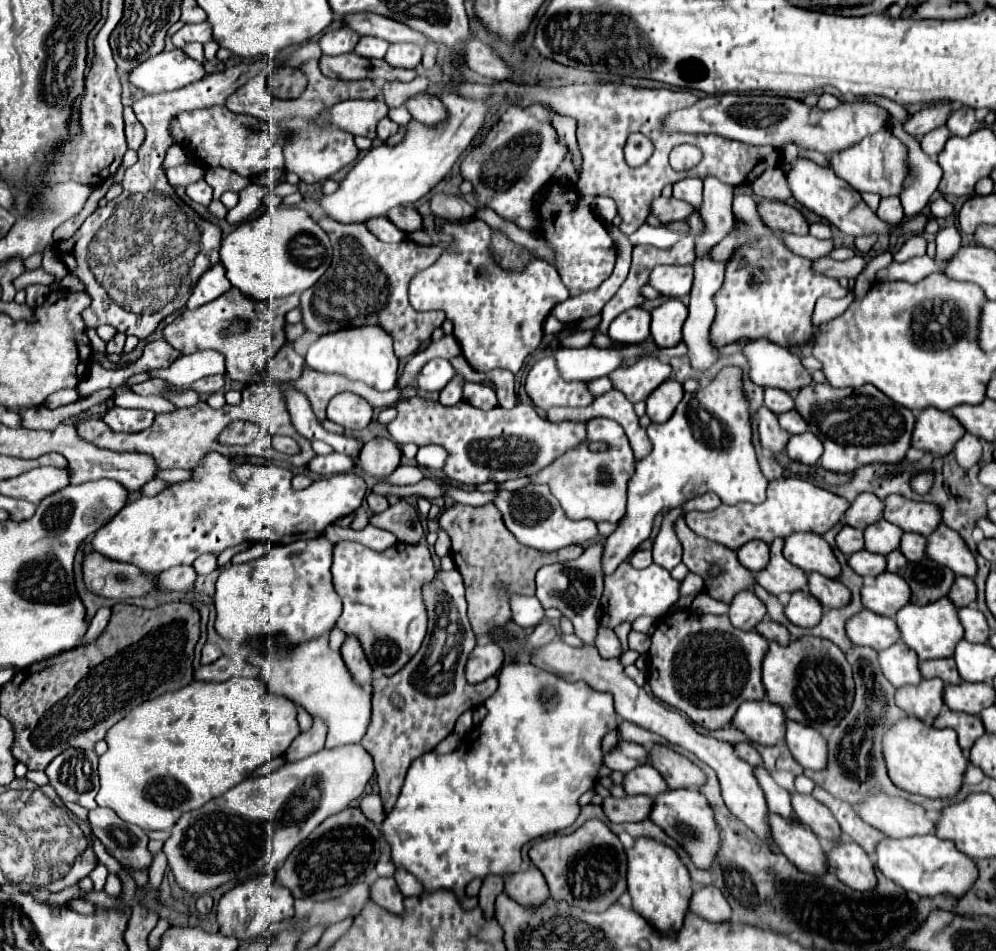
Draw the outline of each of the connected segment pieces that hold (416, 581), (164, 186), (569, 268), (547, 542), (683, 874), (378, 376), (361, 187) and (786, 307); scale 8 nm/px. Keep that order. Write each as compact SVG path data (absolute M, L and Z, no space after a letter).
M339 542L333 550L333 588L343 600L343 614L337 620L337 626L347 634L361 642L363 652L371 664L371 668L383 676L391 676L399 672L411 656L421 648L421 642L427 634L427 612L425 604L421 600L423 586L433 582L433 576L437 574L437 568L431 560L431 554L425 544L409 546L397 542L395 546L387 548L385 552L375 552L363 544L357 542Z
M259 60L259 62L251 62L251 64L237 64L227 68L225 72L217 72L217 74L209 74L199 82L193 82L185 88L179 88L175 92L163 92L163 94L153 94L153 96L143 96L141 100L137 100L133 104L135 116L137 120L143 124L145 128L145 140L139 148L139 160L125 170L125 178L123 178L123 194L121 200L125 200L125 196L131 196L133 192L149 192L149 188L153 188L153 192L165 192L167 196L175 196L175 190L169 186L165 172L161 168L161 162L165 158L167 148L173 144L173 138L169 134L169 122L173 116L177 116L183 110L195 110L195 108L207 108L207 106L215 106L215 104L225 104L227 96L231 96L237 88L241 88L247 80L251 80L255 74L263 72L265 68L269 68L271 60Z
M549 184L537 202L541 218L541 234L555 248L555 266L561 280L569 288L571 296L597 288L613 272L617 248L603 222L593 214L589 206L579 206L579 196L571 186Z
M539 484L539 486L525 486L517 492L497 492L497 500L495 506L501 510L503 514L503 522L507 526L507 530L525 546L529 548L539 548L539 550L559 550L565 548L569 544L583 544L589 542L593 538L597 538L597 526L593 520L569 520L559 502L553 498L553 494L549 492L547 484Z
M637 838L631 848L627 848L627 890L633 900L633 910L639 912L647 922L651 922L661 932L671 932L683 926L683 918L689 910L689 898L691 898L691 876L677 852L653 838Z
M363 326L363 328L349 328L339 330L333 334L319 336L305 354L305 362L309 368L317 372L341 374L349 380L365 382L375 390L391 390L397 382L397 358L393 354L391 336L385 334L381 326Z
M451 88L441 92L441 102L449 110L449 120L445 120L439 128L427 128L425 124L411 120L403 142L395 146L381 144L377 148L371 148L349 170L349 174L333 194L323 194L317 198L319 210L341 224L365 222L369 218L387 216L387 212L395 206L413 204L415 200L423 198L433 186L437 186L457 162L459 154L471 144L487 114L483 102L479 104L475 100L465 100Z
M761 198L757 202L757 212L769 234L749 238L745 244L737 246L725 264L725 282L721 286L721 298L715 298L717 314L711 324L711 340L717 348L751 338L769 338L787 348L803 346L813 336L811 316L817 298L843 298L847 294L835 278L815 272L809 258L789 252L785 242L777 236L779 232L809 234L809 222L801 210L787 202Z

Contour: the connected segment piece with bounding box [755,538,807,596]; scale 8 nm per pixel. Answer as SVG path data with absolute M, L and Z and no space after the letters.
M783 538L773 540L771 544L771 560L767 564L767 568L763 568L763 572L755 572L755 582L759 586L763 586L767 592L779 596L783 592L795 592L805 588L805 572L797 566L793 566L791 562L787 562L781 554L783 548Z

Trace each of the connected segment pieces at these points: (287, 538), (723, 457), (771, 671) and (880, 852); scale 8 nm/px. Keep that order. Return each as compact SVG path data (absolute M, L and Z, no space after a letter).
M207 452L201 458L201 464L191 470L189 480L165 488L159 494L159 498L139 498L127 504L117 516L113 516L113 520L109 520L103 528L95 532L93 548L109 560L135 564L145 574L159 574L173 566L181 566L181 564L189 566L201 554L219 556L223 550L231 546L239 546L243 542L287 544L293 540L317 538L335 520L339 520L341 516L349 516L363 502L367 494L365 480L351 472L323 476L305 490L293 490L291 480L293 480L293 472L279 464L265 466L265 464L235 462L233 458L221 456L219 452Z
M723 368L715 380L701 386L693 394L685 394L675 414L665 424L649 424L647 436L653 448L645 458L635 460L635 472L627 488L627 512L621 518L617 530L605 540L605 552L603 552L605 574L611 574L621 562L625 562L649 538L653 520L663 508L677 508L683 502L695 496L701 496L705 492L715 492L723 504L739 504L739 502L759 504L765 500L767 478L759 470L757 456L751 444L749 410L741 394L741 370L739 368Z
M801 636L791 640L789 646L769 642L763 658L763 686L767 694L765 698L773 704L779 704L789 720L813 728L833 728L839 724L845 712L851 708L855 694L851 666L843 652L833 642L819 636Z
M935 834L913 838L885 838L875 848L875 860L883 876L889 876L889 880L901 884L901 888L921 896L935 896L941 892L961 896L977 878L975 862L969 856L961 854L953 842L941 840Z

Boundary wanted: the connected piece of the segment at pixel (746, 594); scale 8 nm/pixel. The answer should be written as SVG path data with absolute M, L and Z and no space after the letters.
M753 590L737 592L729 604L729 620L739 630L753 630L765 614L765 604L753 594Z

